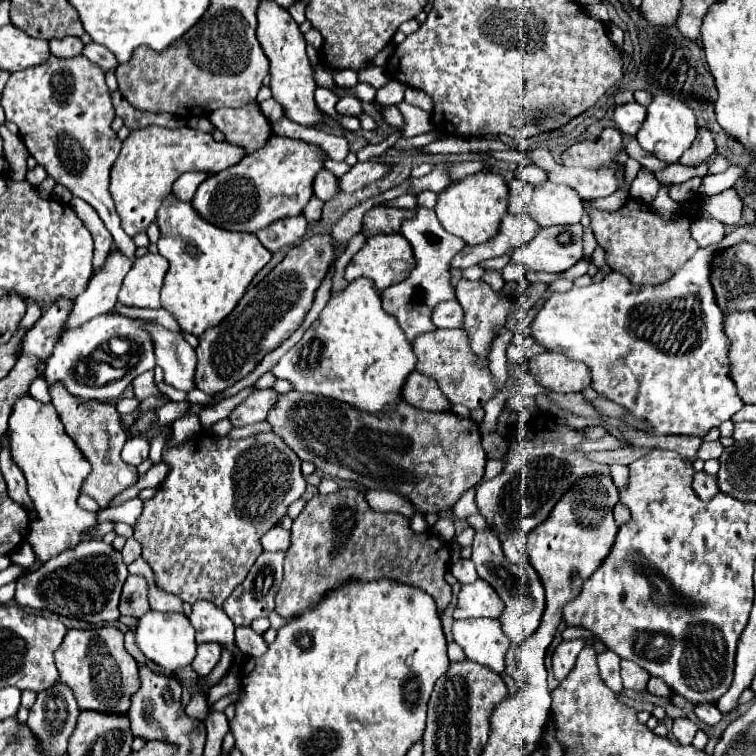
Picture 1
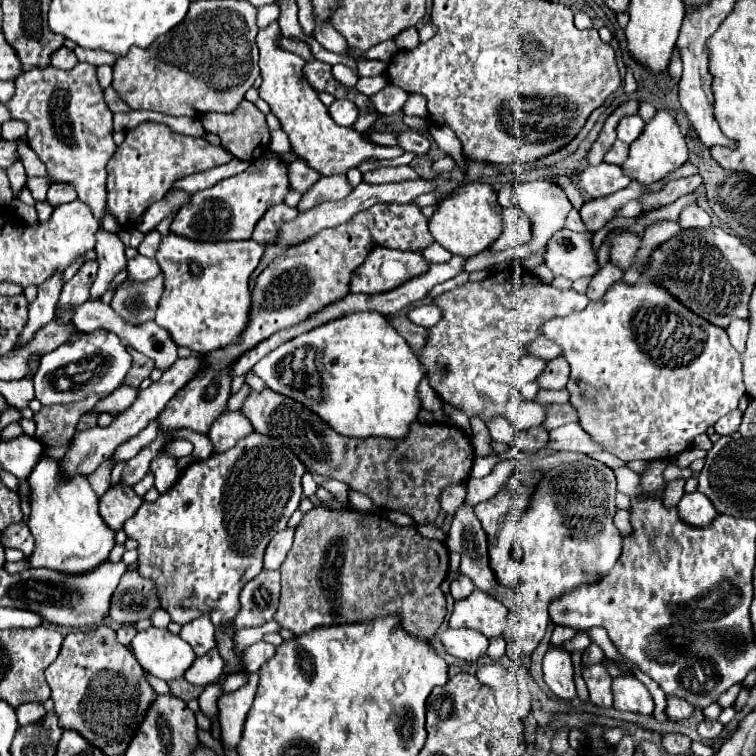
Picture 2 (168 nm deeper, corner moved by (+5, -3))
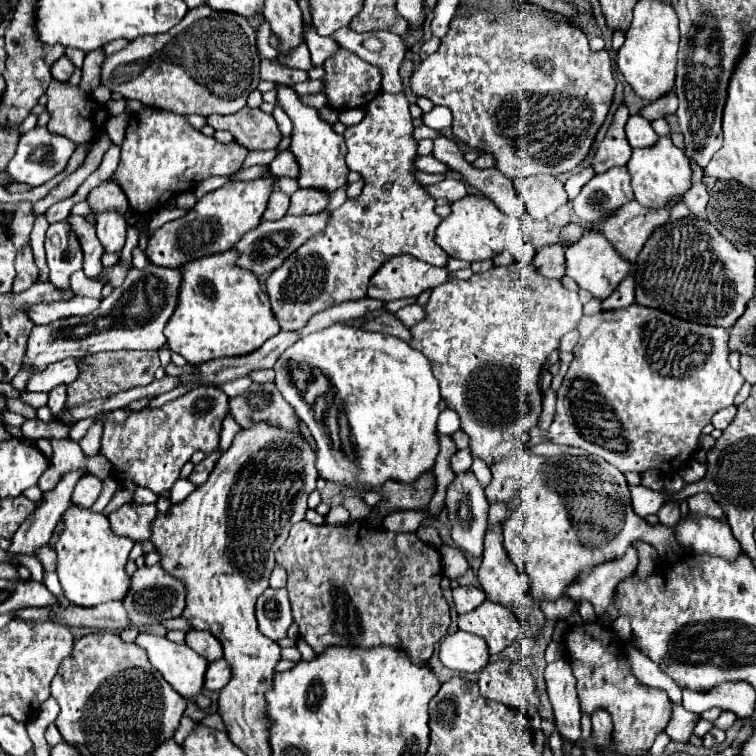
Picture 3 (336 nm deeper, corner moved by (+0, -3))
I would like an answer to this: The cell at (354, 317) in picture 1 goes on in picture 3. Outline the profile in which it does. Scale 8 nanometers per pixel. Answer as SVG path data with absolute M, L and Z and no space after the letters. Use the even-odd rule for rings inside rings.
M331 325L329 329L321 329L313 335L305 335L295 345L291 345L273 365L275 385L281 391L283 399L295 409L297 417L307 425L311 437L317 445L317 473L321 479L331 481L339 487L339 491L353 489L357 493L371 491L381 487L385 481L401 481L413 483L417 477L433 469L435 457L439 453L439 433L437 433L437 417L439 417L439 385L431 373L431 365L417 349L409 343L383 335L369 333L351 325ZM291 365L303 365L305 369L317 369L327 379L329 389L315 403L307 403L299 393L295 381L291 379Z

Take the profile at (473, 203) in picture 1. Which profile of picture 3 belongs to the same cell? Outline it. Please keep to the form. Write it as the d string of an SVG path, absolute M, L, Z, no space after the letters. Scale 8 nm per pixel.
M467 195L463 201L457 201L451 205L451 215L443 219L443 223L437 227L435 243L449 255L465 261L483 261L493 259L501 251L505 251L505 235L503 225L507 223L507 217L495 207L495 203L481 195Z

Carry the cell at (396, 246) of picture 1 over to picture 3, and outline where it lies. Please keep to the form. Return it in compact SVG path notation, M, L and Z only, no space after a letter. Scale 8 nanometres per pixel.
M411 255L389 259L369 281L367 297L379 301L395 301L405 297L417 297L427 289L435 289L449 281L447 269L439 269Z

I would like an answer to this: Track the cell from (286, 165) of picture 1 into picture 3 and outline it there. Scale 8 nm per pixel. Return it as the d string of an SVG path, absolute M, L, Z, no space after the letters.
M263 177L245 183L225 183L221 189L201 197L185 217L169 221L153 231L145 255L149 257L149 261L153 261L153 265L177 269L189 261L231 249L241 239L241 235L257 227L263 211L267 209L271 191L273 183Z

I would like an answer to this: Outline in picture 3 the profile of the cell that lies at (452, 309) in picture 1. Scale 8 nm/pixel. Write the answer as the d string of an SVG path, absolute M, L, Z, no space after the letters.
M407 305L407 307L401 307L395 315L397 315L397 319L399 319L405 327L413 327L415 323L419 323L419 321L425 317L421 305Z

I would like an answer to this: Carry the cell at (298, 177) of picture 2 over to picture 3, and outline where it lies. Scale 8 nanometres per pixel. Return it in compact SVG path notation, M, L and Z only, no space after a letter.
M289 151L279 153L279 155L273 159L273 163L269 165L269 169L271 169L277 177L291 177L291 179L297 179L297 175L299 175L297 161L295 161L293 153L289 153Z

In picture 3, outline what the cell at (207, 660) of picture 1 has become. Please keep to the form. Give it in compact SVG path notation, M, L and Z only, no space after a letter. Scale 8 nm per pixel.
M225 659L213 661L213 663L209 663L207 673L205 673L205 689L221 691L229 683L229 677L231 677L229 663Z

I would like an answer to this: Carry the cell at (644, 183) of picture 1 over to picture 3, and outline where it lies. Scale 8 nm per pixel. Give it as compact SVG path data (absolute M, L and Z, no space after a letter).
M587 233L579 243L567 247L567 275L599 301L607 299L615 291L615 287L627 277L629 271L631 263L623 261L601 233Z

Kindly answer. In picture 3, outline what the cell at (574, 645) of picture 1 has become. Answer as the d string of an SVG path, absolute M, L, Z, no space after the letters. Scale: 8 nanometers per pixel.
M565 659L549 663L545 667L547 695L553 705L555 725L561 739L575 743L581 737L581 709L575 693L575 677Z

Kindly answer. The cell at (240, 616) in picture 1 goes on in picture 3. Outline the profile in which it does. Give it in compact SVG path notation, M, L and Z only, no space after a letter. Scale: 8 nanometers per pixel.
M267 589L257 601L259 631L273 641L285 639L287 629L293 623L287 589Z

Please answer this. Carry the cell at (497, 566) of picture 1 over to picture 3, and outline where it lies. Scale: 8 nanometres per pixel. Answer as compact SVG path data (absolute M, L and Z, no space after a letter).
M471 469L457 473L455 479L451 481L451 485L447 487L447 495L445 495L445 509L449 513L449 521L451 521L451 537L457 543L459 549L467 551L469 555L477 557L483 553L483 539L485 539L485 531L487 531L487 499L483 493L481 483L477 481L477 477L473 475Z

